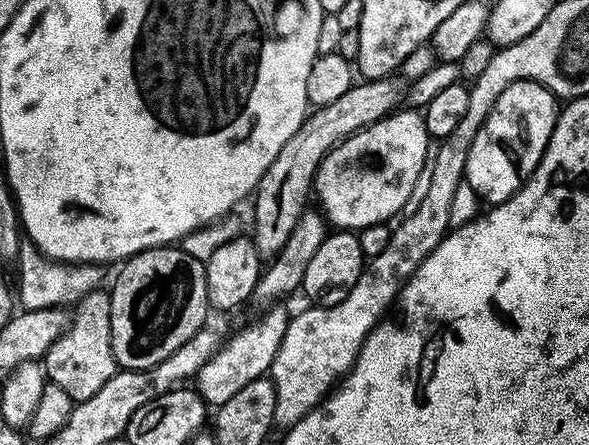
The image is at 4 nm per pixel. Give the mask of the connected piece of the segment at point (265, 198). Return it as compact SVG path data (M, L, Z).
M401 76L362 80L350 86L348 92L344 92L344 96L337 98L334 103L319 106L307 113L305 120L300 124L300 128L296 128L296 132L288 140L288 144L284 144L284 148L280 148L280 152L276 152L276 160L272 160L272 164L268 164L268 168L259 180L256 193L252 198L252 203L254 202L252 237L254 247L258 250L259 259L273 260L280 252L280 248L284 248L284 244L288 243L288 238L292 234L292 230L296 228L301 214L308 209L309 202L306 201L311 201L312 198L314 176L318 171L318 165L322 163L328 151L333 150L338 143L349 138L357 130L363 130L365 126L376 124L381 118L388 118L395 113L406 102L410 85L411 83Z

